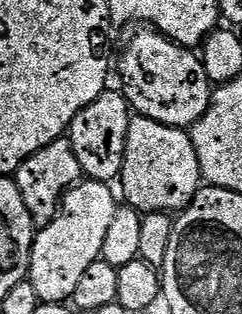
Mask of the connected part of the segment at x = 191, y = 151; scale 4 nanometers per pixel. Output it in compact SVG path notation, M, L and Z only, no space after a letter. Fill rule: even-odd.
M131 118L124 149L121 183L121 198L137 211L185 211L204 183L189 130L160 125L160 121L151 119Z

